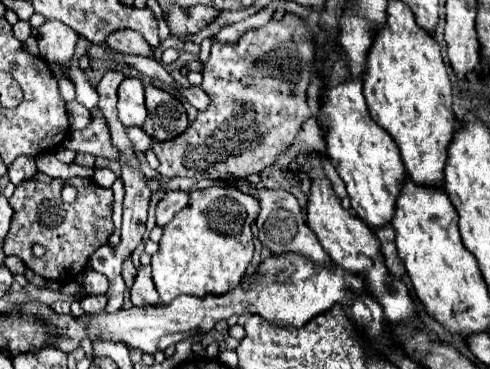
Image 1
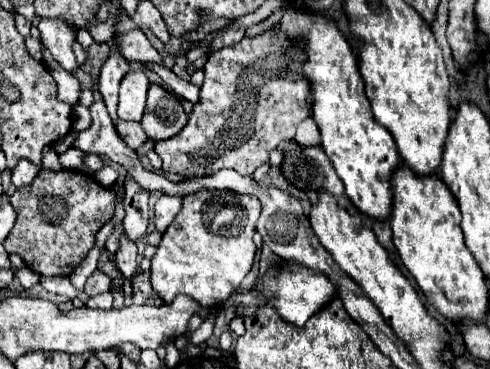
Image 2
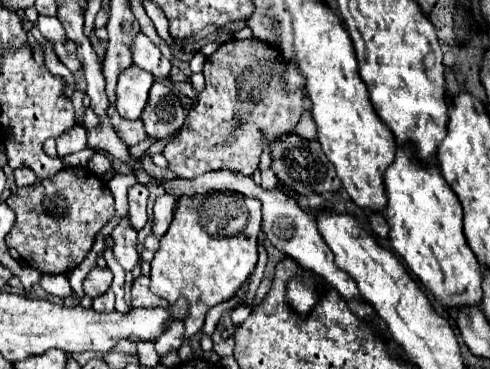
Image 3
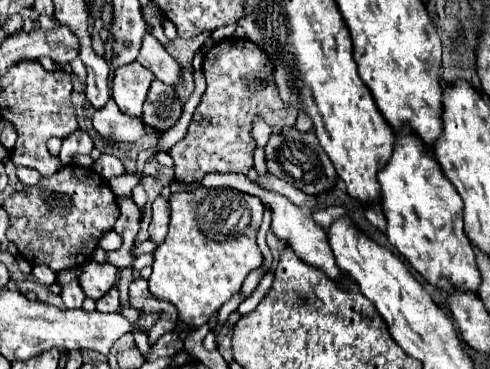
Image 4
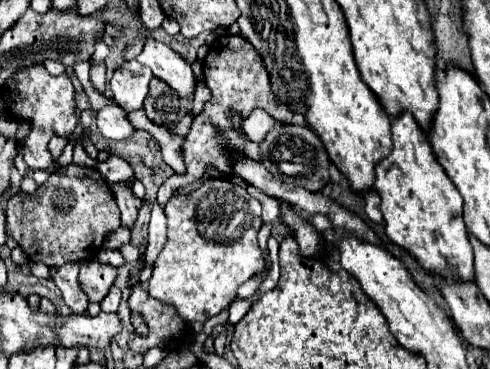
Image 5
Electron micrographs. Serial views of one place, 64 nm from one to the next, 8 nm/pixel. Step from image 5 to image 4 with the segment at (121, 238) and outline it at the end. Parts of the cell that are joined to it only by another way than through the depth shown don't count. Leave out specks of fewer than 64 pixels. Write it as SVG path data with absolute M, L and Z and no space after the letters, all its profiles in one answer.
M112 230L112 232L106 232L102 238L100 238L100 244L98 244L104 252L110 252L110 250L116 250L120 246L120 236Z

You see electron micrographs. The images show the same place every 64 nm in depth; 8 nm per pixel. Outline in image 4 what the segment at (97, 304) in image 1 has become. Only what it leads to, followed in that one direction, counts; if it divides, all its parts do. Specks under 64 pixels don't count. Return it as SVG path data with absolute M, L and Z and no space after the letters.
M110 288L108 294L104 294L100 300L96 300L96 310L98 312L116 312L120 308L118 302L118 290Z

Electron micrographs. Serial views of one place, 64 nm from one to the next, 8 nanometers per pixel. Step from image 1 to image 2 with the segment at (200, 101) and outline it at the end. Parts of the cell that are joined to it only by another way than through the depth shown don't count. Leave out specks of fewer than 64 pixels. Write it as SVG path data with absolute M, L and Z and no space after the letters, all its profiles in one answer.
M144 64L148 70L152 70L154 74L158 74L162 78L162 82L182 100L188 100L190 104L198 104L200 102L200 88L194 86L192 82L186 82L182 78L178 78L172 70L168 70L162 64Z

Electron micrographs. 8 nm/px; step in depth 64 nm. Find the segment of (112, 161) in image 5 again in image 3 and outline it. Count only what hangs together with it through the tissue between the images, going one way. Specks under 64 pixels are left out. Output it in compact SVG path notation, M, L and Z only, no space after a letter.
M96 152L96 154L88 160L88 170L94 172L96 176L100 176L100 174L104 174L106 170L112 170L112 164L110 164L110 160L108 160L104 154Z

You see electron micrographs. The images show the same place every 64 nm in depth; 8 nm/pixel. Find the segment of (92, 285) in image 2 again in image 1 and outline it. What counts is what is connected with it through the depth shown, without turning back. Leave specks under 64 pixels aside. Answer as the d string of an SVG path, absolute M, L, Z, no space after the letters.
M86 270L82 276L82 286L86 288L88 294L104 294L108 290L108 278L100 276L98 272Z

